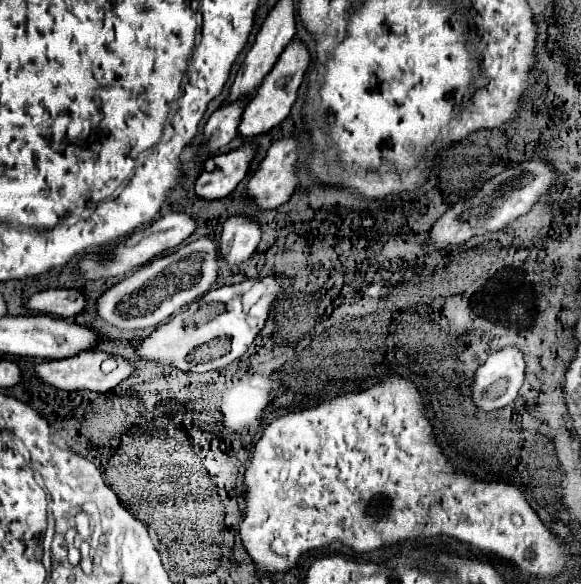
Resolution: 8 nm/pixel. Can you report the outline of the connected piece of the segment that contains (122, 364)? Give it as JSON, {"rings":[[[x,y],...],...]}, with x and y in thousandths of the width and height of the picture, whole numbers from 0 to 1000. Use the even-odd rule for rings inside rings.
{"rings":[[[145,601],[120,615],[100,615],[100,618],[79,618],[62,625],[62,642],[79,652],[83,659],[107,666],[107,670],[169,670],[182,673],[193,670],[207,652],[217,652],[224,642],[234,639],[234,615],[217,615],[207,608],[189,608],[179,601]]]}

